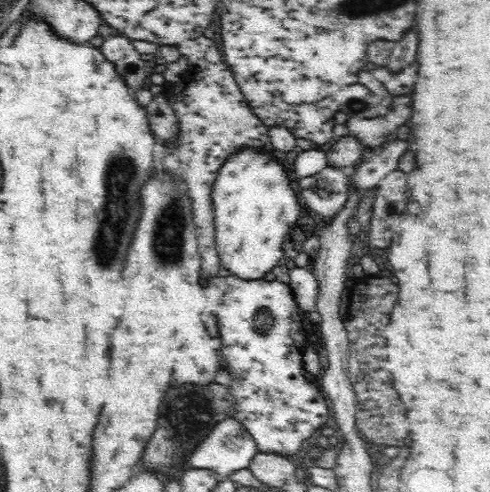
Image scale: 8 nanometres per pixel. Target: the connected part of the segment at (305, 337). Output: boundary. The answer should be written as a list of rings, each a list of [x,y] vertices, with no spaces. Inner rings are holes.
[[[216,276],[210,277],[206,283],[206,292],[210,292],[210,310],[216,314],[220,342],[226,344],[220,348],[220,356],[226,362],[226,372],[232,376],[232,384],[228,386],[232,394],[232,404],[227,402],[228,416],[237,420],[254,439],[258,451],[282,456],[296,454],[304,446],[302,440],[312,437],[316,428],[328,425],[331,420],[320,389],[308,384],[308,377],[304,376],[303,354],[309,345],[309,335],[308,330],[298,330],[302,315],[292,289],[277,280],[252,281]]]

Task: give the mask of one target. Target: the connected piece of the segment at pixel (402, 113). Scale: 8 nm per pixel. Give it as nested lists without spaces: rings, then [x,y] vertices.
[[[395,96],[392,106],[374,118],[348,119],[345,122],[349,135],[356,137],[366,149],[380,150],[396,139],[399,126],[410,118],[410,96]]]

